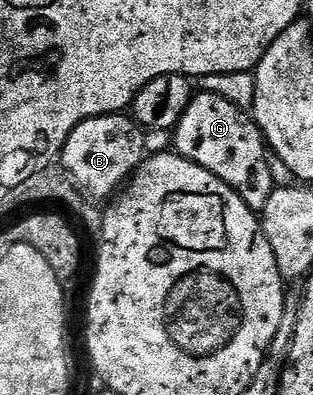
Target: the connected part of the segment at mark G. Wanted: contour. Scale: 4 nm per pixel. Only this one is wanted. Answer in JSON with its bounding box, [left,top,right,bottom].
[173,92,275,212]

